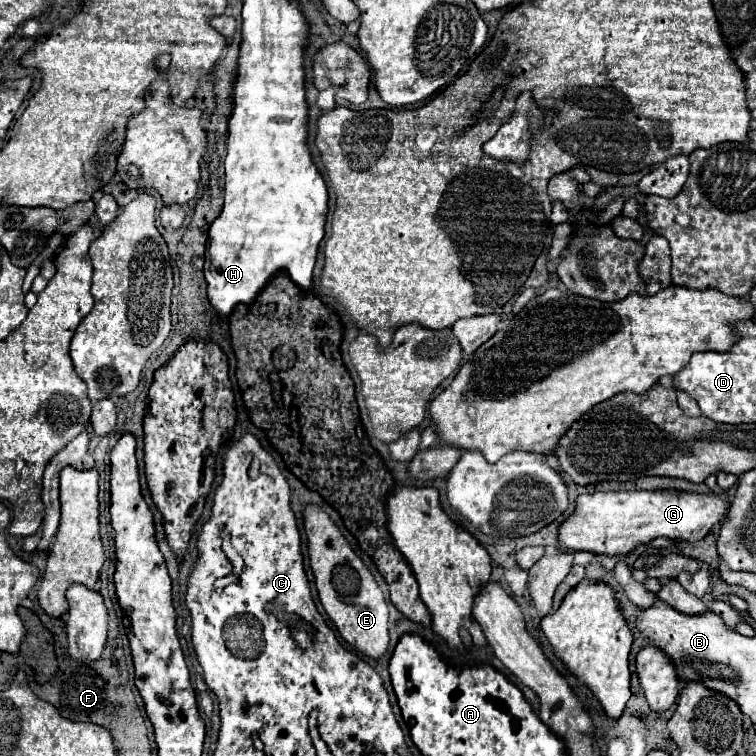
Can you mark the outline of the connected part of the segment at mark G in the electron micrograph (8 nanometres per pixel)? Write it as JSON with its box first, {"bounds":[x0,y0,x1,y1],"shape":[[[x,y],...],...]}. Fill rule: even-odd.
{"bounds":[558,492,730,556],"shape":[[[594,492],[578,496],[576,512],[560,526],[558,540],[568,550],[592,550],[604,556],[630,554],[638,544],[648,544],[658,536],[670,540],[698,542],[726,520],[730,502],[726,492]]]}

